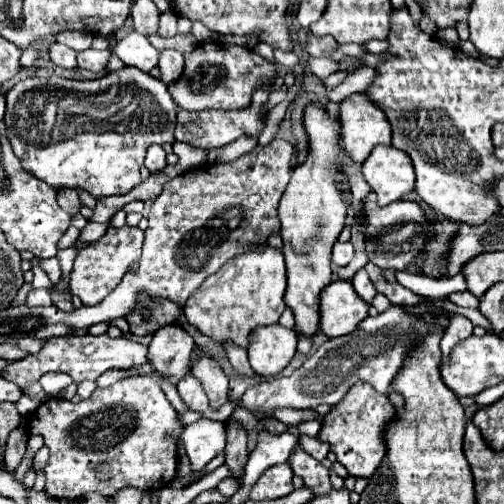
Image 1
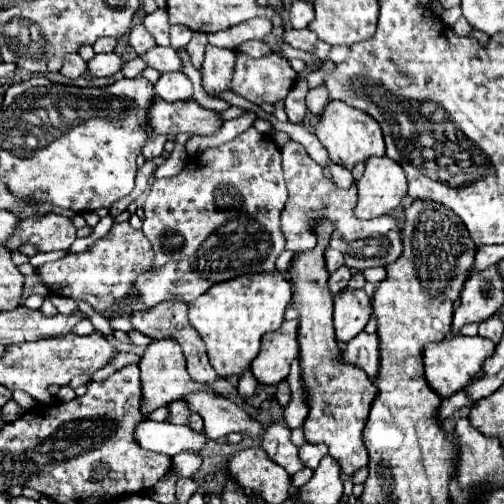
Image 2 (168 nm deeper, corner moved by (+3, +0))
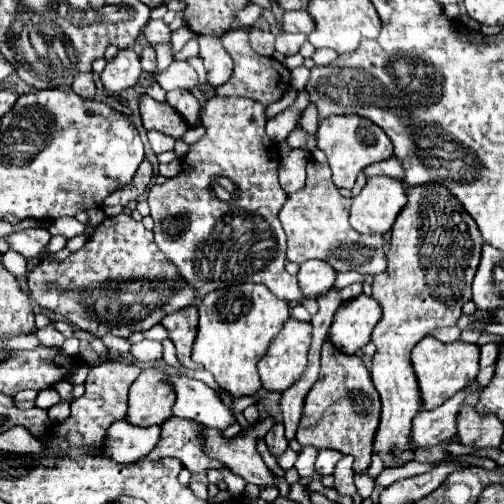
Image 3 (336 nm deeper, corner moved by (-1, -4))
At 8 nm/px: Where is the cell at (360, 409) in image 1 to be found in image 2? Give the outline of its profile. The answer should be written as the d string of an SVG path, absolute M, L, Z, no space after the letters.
M321 219L313 225L315 237L319 239L317 247L311 251L303 251L303 253L295 253L287 273L291 275L289 283L293 289L293 303L291 307L299 313L299 359L301 359L301 375L303 375L303 383L305 383L305 391L309 393L309 417L303 425L305 429L305 439L309 443L325 443L329 447L329 455L341 465L343 473L353 475L355 471L363 469L369 465L369 455L363 443L363 427L367 423L369 417L369 409L371 403L375 401L375 393L377 387L373 385L371 379L367 379L367 375L363 375L363 371L359 371L359 367L351 367L349 363L339 363L337 355L339 355L339 347L333 335L333 295L329 293L327 287L327 279L329 279L329 271L327 267L323 267L323 253L327 249L327 241L331 239L331 231L335 227L331 227L329 219Z

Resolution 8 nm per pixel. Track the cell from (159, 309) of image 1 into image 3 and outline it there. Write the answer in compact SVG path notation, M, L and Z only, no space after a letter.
M187 307L177 313L167 315L161 325L169 331L169 339L173 341L177 349L179 363L187 369L203 369L201 365L193 363L191 359L191 347L197 335L197 307Z

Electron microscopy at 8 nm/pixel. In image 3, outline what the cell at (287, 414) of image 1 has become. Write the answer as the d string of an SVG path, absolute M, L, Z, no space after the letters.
M157 367L141 371L141 375L129 387L127 423L137 427L151 427L161 425L171 417L175 391L163 381L163 371Z

